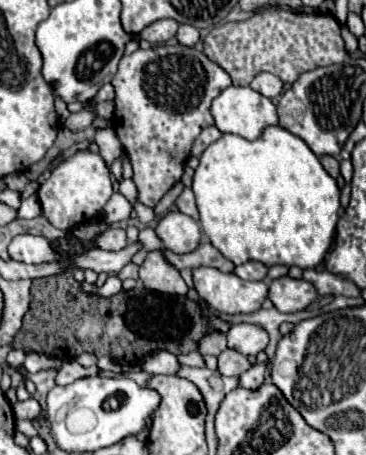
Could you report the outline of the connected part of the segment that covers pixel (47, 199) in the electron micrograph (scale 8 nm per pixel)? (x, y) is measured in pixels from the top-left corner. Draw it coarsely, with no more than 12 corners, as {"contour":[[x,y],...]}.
{"contour":[[80,150],[38,188],[68,230],[100,218],[112,192],[102,156]]}

